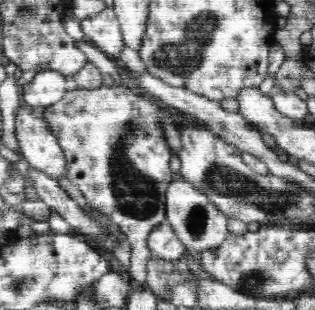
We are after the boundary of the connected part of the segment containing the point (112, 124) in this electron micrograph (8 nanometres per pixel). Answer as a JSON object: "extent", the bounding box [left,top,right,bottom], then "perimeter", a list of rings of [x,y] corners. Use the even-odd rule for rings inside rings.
{"extent":[42,78,181,290],"perimeter":[[[122,78],[122,82],[123,83],[119,85],[115,85],[113,82],[111,87],[102,84],[100,88],[94,88],[94,90],[91,88],[78,88],[73,91],[66,91],[66,94],[64,94],[62,100],[59,100],[56,102],[56,104],[52,104],[52,106],[45,108],[42,118],[49,123],[49,129],[52,130],[53,135],[58,139],[59,145],[62,147],[64,157],[66,157],[66,176],[69,179],[69,182],[74,184],[74,186],[80,190],[80,192],[85,196],[86,201],[88,201],[88,203],[94,209],[96,209],[96,211],[108,216],[108,218],[110,218],[110,220],[112,220],[112,222],[118,226],[120,229],[119,232],[126,234],[126,238],[128,242],[130,242],[131,247],[130,269],[127,274],[127,278],[131,281],[131,288],[134,290],[148,285],[146,263],[151,259],[152,254],[151,250],[146,244],[146,241],[152,228],[158,226],[158,224],[161,222],[166,221],[165,192],[166,188],[168,188],[167,184],[172,182],[172,179],[176,177],[175,154],[174,152],[170,151],[158,121],[160,118],[164,118],[164,116],[177,119],[181,114],[172,108],[163,106],[163,104],[158,102],[155,98],[153,98],[153,96],[145,94],[145,92],[137,88],[137,86],[135,86],[131,80]]]}

